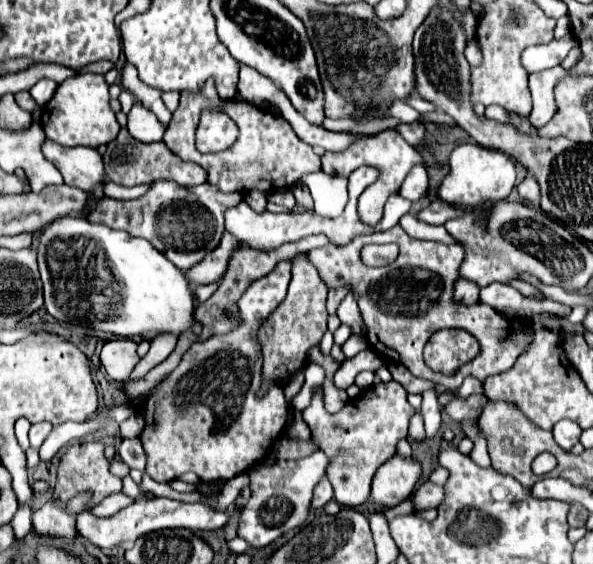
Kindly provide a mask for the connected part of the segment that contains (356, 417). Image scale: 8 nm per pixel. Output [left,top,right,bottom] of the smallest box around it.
[302,380,426,506]

